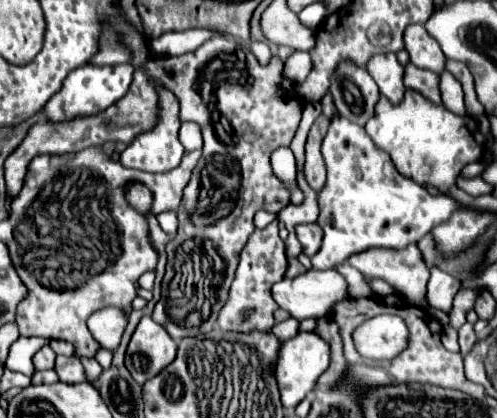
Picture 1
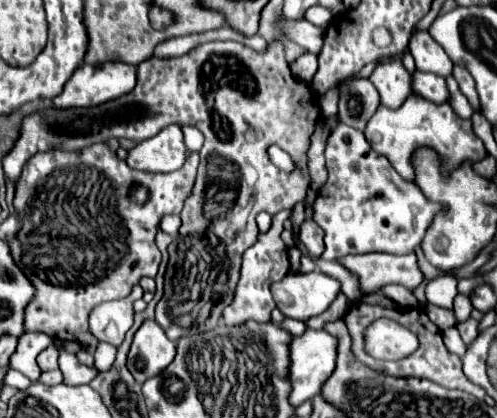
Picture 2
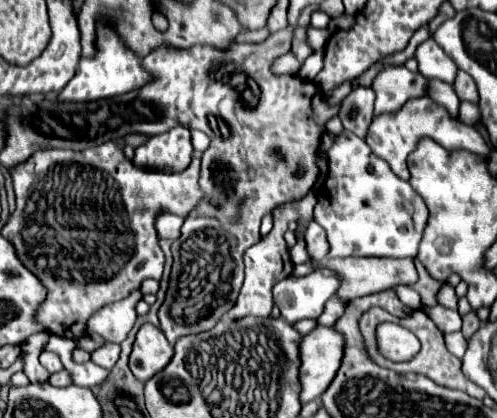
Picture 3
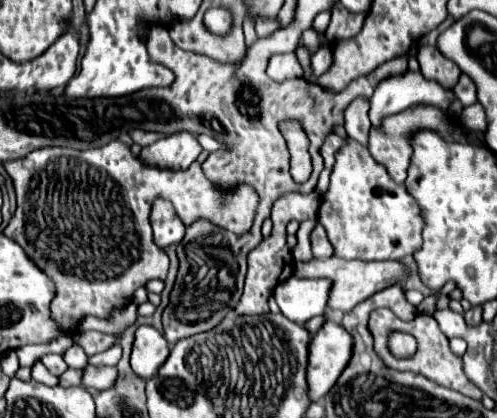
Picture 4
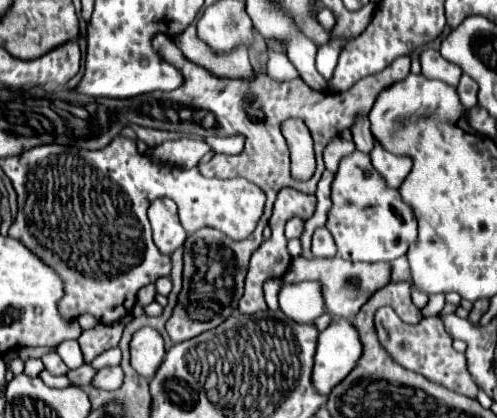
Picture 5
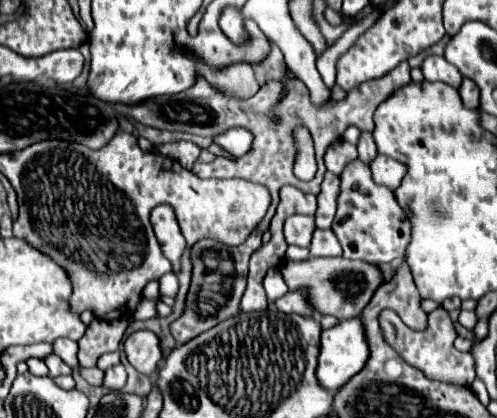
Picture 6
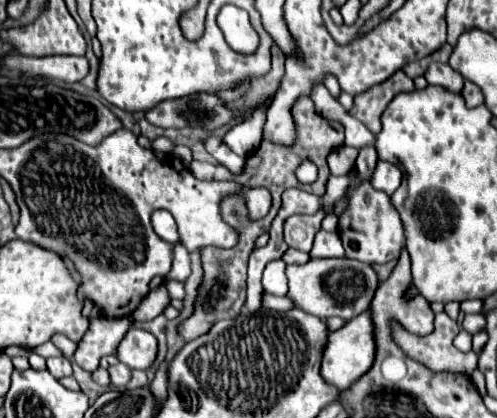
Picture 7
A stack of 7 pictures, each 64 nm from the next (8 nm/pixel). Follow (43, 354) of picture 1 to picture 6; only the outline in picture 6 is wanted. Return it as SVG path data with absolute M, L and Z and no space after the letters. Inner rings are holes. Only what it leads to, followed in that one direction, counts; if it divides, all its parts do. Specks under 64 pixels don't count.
M50 354L44 362L46 362L52 378L54 378L54 376L60 376L60 374L72 374L70 366L68 366L60 356L56 356L56 354Z

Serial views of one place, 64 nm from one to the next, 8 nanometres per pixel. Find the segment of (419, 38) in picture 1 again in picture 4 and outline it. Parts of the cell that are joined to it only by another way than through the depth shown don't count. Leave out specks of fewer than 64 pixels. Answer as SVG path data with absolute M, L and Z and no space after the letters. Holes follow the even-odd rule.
M422 46L416 54L418 62L420 62L420 72L424 74L424 78L428 80L436 80L448 88L454 88L458 78L460 78L460 68L456 68L456 64L452 64L450 60L444 60L444 56L440 56L440 52L436 52L436 46Z

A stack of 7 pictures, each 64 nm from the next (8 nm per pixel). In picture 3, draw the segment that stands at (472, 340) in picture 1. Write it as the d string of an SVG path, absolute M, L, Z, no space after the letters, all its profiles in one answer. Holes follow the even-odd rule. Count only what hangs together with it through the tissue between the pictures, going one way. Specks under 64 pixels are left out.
M470 310L466 316L462 316L462 320L464 320L464 326L462 326L462 334L464 334L464 338L472 336L472 332L476 332L476 330L480 328L480 318L476 316L474 310Z

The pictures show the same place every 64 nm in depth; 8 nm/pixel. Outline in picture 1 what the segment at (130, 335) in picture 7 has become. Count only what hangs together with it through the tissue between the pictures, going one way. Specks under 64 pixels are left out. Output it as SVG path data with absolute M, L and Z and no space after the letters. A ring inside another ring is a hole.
M144 316L128 344L126 368L138 384L144 384L174 360L176 348L168 332L150 316Z

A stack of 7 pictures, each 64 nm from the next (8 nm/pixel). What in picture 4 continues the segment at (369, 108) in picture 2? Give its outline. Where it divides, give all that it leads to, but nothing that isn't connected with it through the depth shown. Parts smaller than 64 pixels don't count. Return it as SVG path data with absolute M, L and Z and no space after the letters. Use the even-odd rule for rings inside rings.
M358 100L356 104L348 106L344 128L352 140L360 142L362 146L368 146L368 132L370 132L368 100Z

